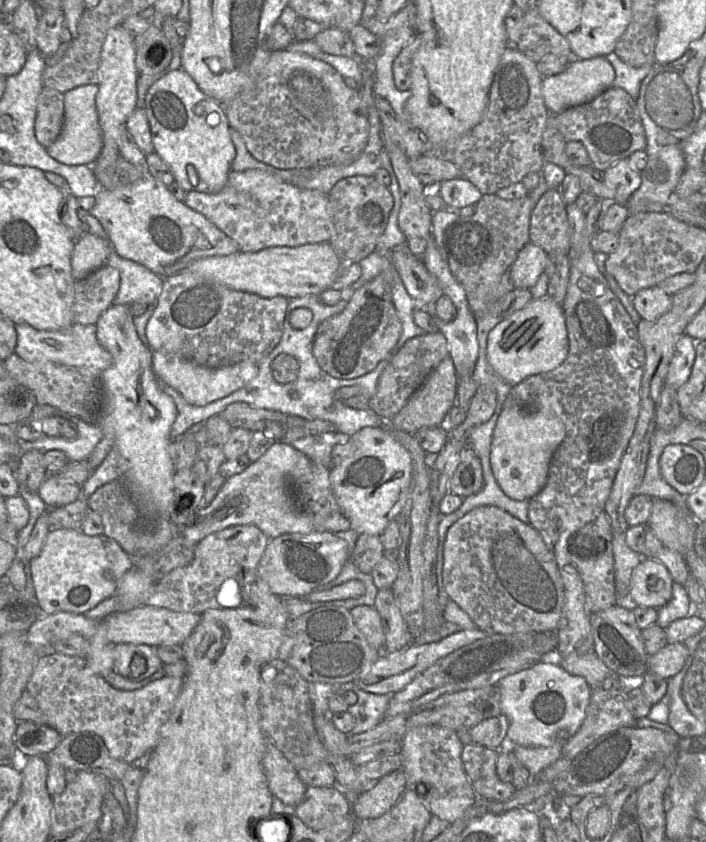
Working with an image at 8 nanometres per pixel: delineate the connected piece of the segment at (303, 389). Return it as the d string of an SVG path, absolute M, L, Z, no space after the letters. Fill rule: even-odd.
M316 294L288 299L282 337L279 343L258 363L257 375L248 384L222 399L205 406L194 406L189 404L179 392L162 384L161 389L173 399L177 410L177 416L170 432L171 440L182 437L194 425L205 424L210 417L220 414L228 405L237 402L246 403L251 407L260 409L279 411L306 420L329 421L336 426L338 432L348 436L353 436L366 427L382 427L386 423L385 420L380 418L373 410L359 410L348 407L337 400L334 393L341 387L360 386L364 390L361 395L372 398L376 393L378 380L383 370L393 358L391 351L373 371L353 379L339 379L330 376L321 369L312 353L313 339L320 323L341 313L347 303L348 301L341 299L334 305L325 305L320 302L319 295ZM297 308L307 308L312 312L310 323L303 329L294 329L290 324L290 313Z

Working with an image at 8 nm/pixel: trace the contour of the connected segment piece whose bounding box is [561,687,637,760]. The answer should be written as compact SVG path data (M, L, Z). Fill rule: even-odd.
M591 688L585 718L577 732L562 745L562 757L571 760L600 736L635 726L637 719L627 706L625 690Z

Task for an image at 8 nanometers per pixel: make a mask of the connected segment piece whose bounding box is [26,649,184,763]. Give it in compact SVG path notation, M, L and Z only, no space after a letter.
M52 649L42 654L36 663L33 673L27 683L26 691L28 691L37 701L40 709L44 712L47 717L47 725L55 729L61 737L65 737L71 733L75 732L91 732L102 738L105 746L107 747L111 756L117 760L121 760L127 763L132 763L136 759L143 756L147 751L152 751L159 741L160 729L163 724L168 720L170 713L173 709L175 701L181 691L184 677L173 677L164 676L154 682L149 683L145 687L132 691L121 691L113 688L106 680L94 673L88 666L87 659L80 657L70 657L60 653L54 653Z

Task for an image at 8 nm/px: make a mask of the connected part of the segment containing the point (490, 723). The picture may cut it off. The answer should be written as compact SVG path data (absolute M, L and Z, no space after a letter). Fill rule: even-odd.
M499 714L482 720L469 729L471 742L491 749L500 749L506 745L509 720Z

